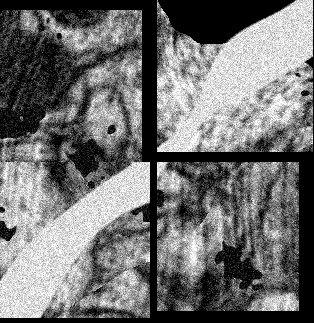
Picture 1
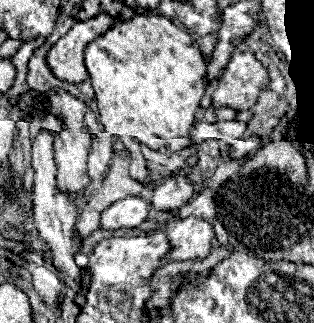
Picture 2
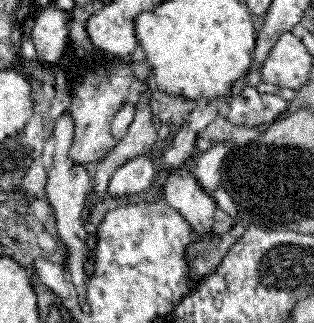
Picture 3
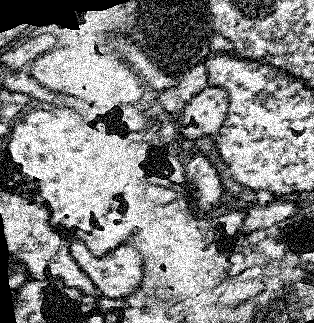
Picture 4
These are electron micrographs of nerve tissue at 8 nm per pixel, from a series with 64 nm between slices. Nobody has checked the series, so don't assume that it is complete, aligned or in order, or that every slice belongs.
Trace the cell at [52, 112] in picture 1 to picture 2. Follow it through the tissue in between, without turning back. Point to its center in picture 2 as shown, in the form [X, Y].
[203, 206]

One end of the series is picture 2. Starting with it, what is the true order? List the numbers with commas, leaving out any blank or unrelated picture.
2, 3, 1, 4

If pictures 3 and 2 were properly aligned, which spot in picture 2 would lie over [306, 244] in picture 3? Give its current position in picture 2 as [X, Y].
[295, 273]

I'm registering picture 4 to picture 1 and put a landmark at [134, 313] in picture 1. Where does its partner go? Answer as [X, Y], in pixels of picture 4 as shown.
[105, 290]

